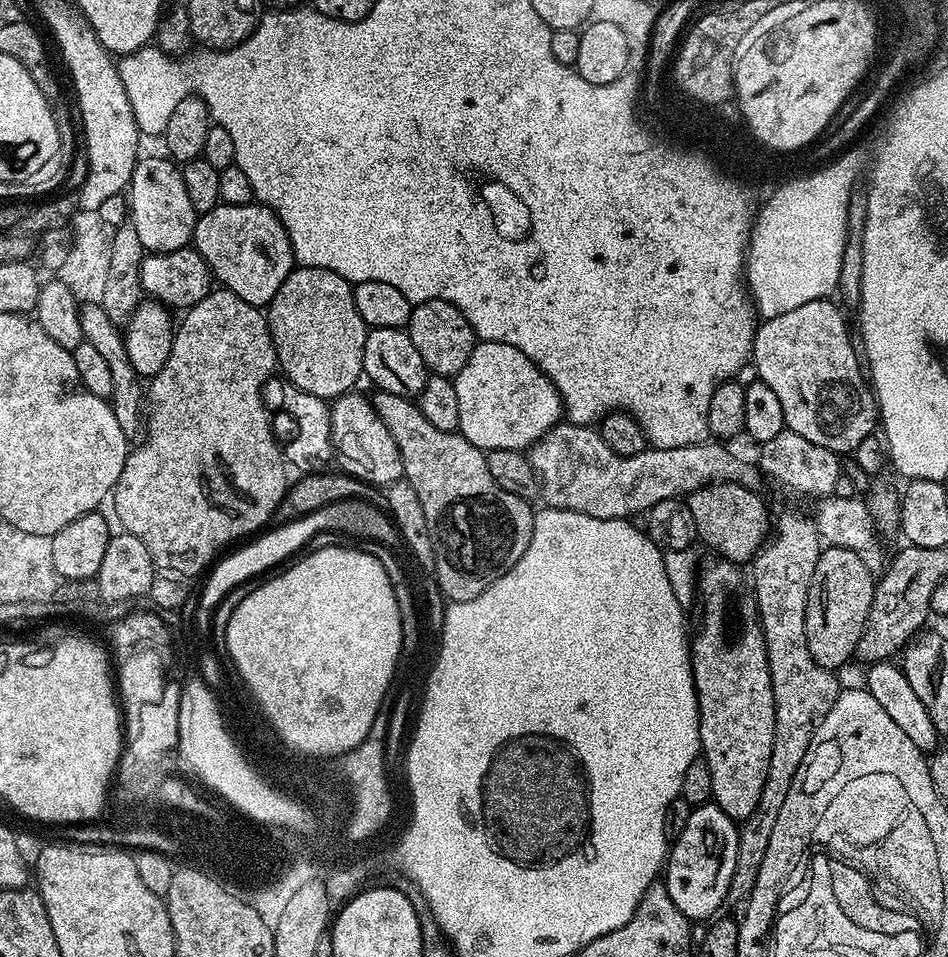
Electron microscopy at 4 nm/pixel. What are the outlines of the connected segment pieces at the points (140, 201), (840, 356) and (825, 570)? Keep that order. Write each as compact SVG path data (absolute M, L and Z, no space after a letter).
M146 157L136 161L130 185L130 225L138 232L145 250L173 252L189 247L197 215L186 195L186 182L182 182L180 168L171 159Z
M828 298L823 300L811 300L802 306L797 306L794 310L789 310L786 314L778 314L778 318L770 318L769 320L763 321L756 329L756 337L752 343L752 355L750 360L753 365L756 363L755 375L759 380L766 382L766 386L770 386L770 390L774 390L774 395L776 395L778 403L782 406L782 414L784 415L787 431L793 432L794 434L802 434L802 438L806 438L809 442L814 442L814 446L826 446L826 450L837 454L852 454L864 438L873 435L873 433L877 431L878 405L875 391L870 387L865 373L859 368L861 357L858 355L857 345L856 348L852 345L852 336L848 333L847 322L844 321L843 314L845 315L845 313L841 311L835 303L832 305L832 302L833 301Z
M825 547L818 558L818 566L814 566L814 578L810 578L810 590L806 598L806 642L810 646L810 654L818 666L840 670L844 663L851 661L855 654L855 644L862 638L866 630L867 616L870 614L877 577L872 576L865 557L849 548Z

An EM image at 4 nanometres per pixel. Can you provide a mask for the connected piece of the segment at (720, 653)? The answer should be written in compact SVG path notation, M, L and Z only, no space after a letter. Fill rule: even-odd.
M712 558L705 568L703 565L699 569L698 592L704 595L704 605L700 608L700 629L695 629L690 640L700 711L700 746L702 758L710 766L712 800L737 822L750 818L758 798L762 798L776 725L760 611L740 568L739 563L731 560Z

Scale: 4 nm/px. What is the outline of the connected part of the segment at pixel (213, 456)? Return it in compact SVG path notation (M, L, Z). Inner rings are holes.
M220 286L209 291L208 296L202 298L202 302L198 302L193 308L187 309L183 316L184 321L181 324L179 321L172 338L170 358L166 358L162 370L158 370L158 374L151 377L149 384L152 385L147 385L146 388L146 435L143 437L143 440L145 439L144 444L138 445L137 448L135 445L129 451L126 466L122 466L122 474L116 485L120 488L118 503L120 503L128 528L132 528L134 538L139 538L142 546L146 546L146 550L150 550L150 558L157 569L165 568L171 572L181 572L188 577L196 578L217 559L221 550L227 549L229 545L241 538L248 538L259 533L275 517L278 496L285 496L288 493L288 487L282 484L276 492L276 483L278 483L276 467L285 458L281 445L279 443L276 445L276 436L272 433L272 420L268 417L267 410L264 409L263 398L260 397L260 391L263 390L264 383L271 378L272 371L275 373L278 368L276 347L268 329L267 315L261 309L255 308L250 302L238 298L238 294L229 292L227 288Z

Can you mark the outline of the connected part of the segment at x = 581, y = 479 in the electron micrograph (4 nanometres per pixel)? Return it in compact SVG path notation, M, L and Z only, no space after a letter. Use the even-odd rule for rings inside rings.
M561 422L555 424L538 443L527 449L528 461L534 466L536 477L540 479L542 500L547 507L574 510L578 514L590 514L590 518L610 518L626 520L636 518L639 512L648 514L660 502L676 497L684 498L708 484L717 482L736 482L744 488L759 489L762 481L757 465L740 465L740 460L731 452L731 447L720 442L705 442L678 446L677 448L653 448L648 446L644 451L630 457L615 453L603 440L595 427L587 424Z

